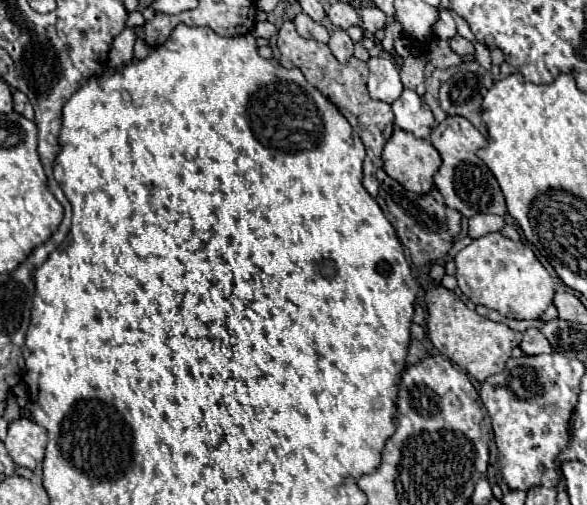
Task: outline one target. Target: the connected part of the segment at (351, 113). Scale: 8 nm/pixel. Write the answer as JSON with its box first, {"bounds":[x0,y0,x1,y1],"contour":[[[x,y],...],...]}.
{"bounds":[277,21,393,167],"contour":[[[285,21],[277,33],[277,47],[281,51],[281,59],[279,63],[287,69],[297,67],[303,71],[305,79],[317,89],[321,91],[333,105],[337,105],[337,109],[345,115],[345,119],[353,125],[353,129],[359,133],[365,149],[367,149],[367,157],[373,161],[375,167],[383,167],[381,161],[381,151],[385,147],[385,141],[391,137],[393,133],[393,111],[391,105],[383,103],[383,101],[373,101],[367,93],[367,63],[359,61],[355,57],[351,57],[347,63],[339,63],[335,59],[335,55],[329,51],[329,47],[321,41],[315,39],[303,39],[293,21]]]}

